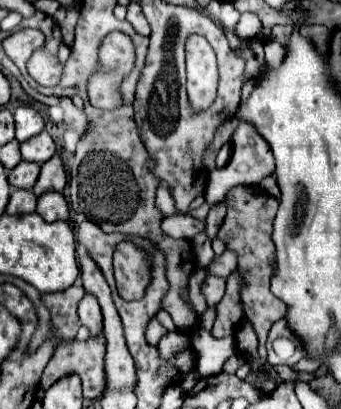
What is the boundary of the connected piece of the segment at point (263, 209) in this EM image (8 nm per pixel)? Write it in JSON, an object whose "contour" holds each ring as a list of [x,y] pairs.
{"contour":[[[243,185],[231,189],[227,195],[227,215],[223,225],[219,227],[217,237],[227,245],[229,251],[237,253],[237,271],[243,277],[245,285],[241,287],[241,301],[245,307],[245,317],[253,323],[253,329],[259,339],[259,357],[267,359],[265,351],[265,341],[271,325],[283,317],[285,313],[285,303],[279,301],[271,291],[269,291],[269,279],[271,279],[271,261],[273,261],[273,241],[271,241],[271,229],[273,229],[273,219],[277,213],[277,199],[267,197],[265,193],[247,193]]]}

